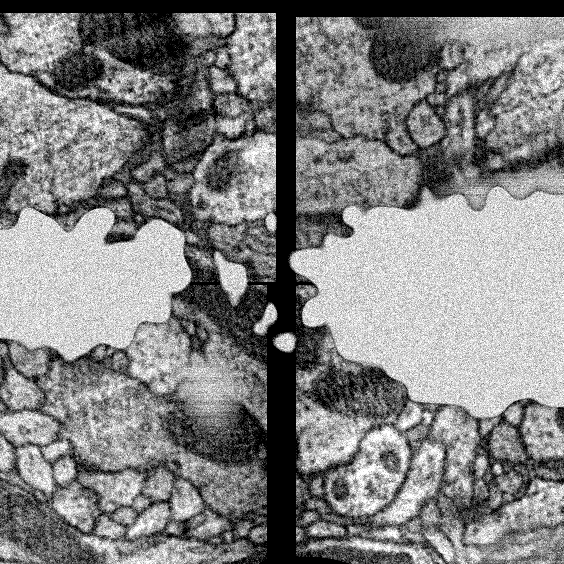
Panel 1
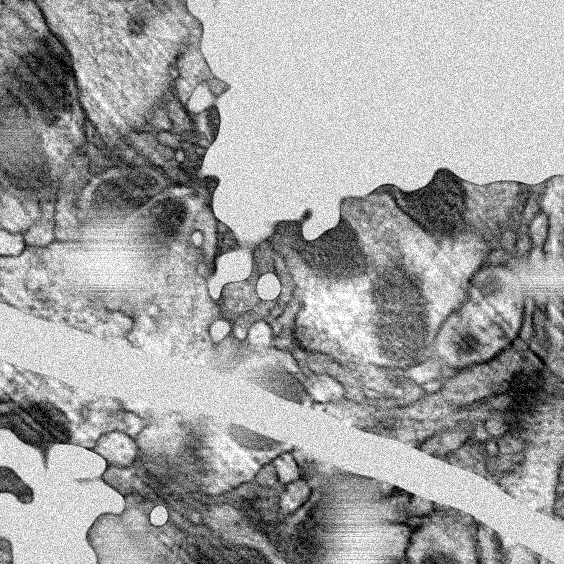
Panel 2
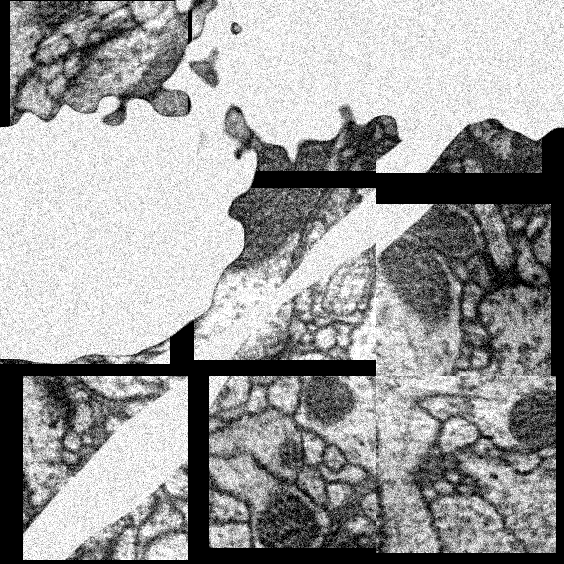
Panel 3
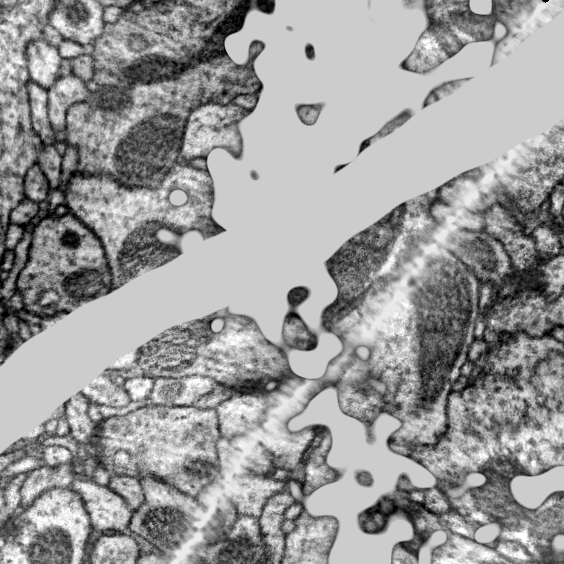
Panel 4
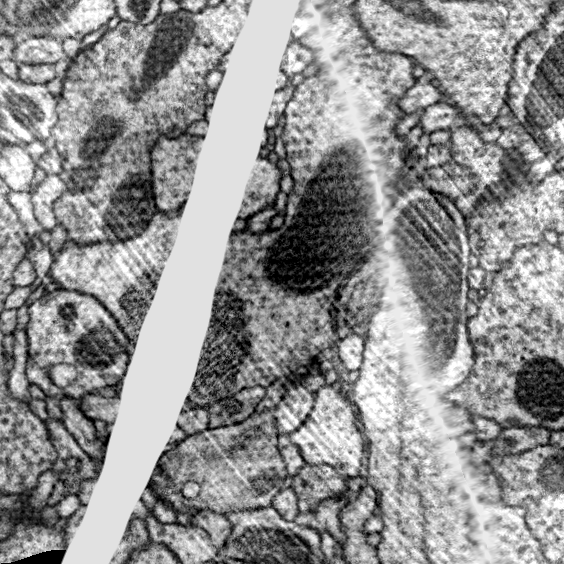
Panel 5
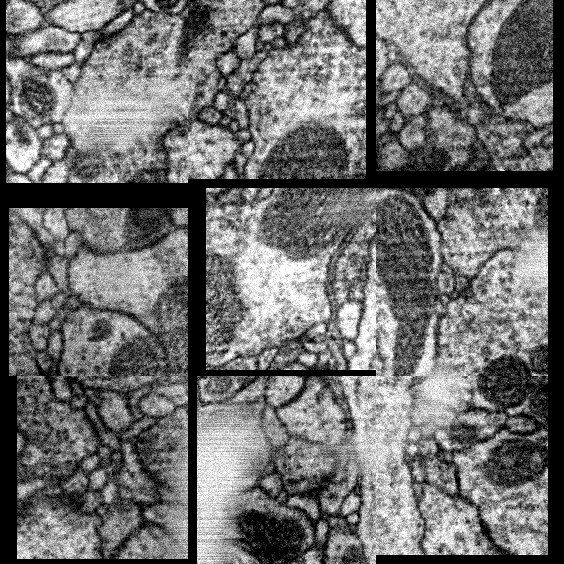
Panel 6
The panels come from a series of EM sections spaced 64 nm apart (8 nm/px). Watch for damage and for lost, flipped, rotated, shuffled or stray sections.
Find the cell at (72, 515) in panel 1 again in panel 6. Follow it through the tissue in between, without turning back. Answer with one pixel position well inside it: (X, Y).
(53, 62)

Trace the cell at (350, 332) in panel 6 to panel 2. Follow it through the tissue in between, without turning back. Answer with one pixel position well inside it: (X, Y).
(260, 336)

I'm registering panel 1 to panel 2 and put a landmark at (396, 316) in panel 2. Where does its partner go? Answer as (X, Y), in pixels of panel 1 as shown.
(356, 388)

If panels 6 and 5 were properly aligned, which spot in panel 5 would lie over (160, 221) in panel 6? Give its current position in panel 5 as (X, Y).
(140, 207)

